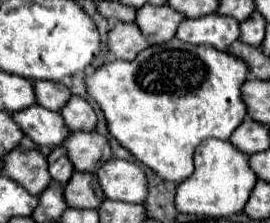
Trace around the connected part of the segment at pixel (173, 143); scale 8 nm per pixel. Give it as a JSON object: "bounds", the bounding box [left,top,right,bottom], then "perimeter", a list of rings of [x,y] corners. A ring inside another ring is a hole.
{"bounds":[87,38,249,182],"perimeter":[[[177,38],[165,44],[153,44],[143,50],[135,60],[115,60],[91,76],[87,76],[87,90],[101,106],[109,132],[145,166],[155,170],[163,180],[181,182],[193,174],[193,152],[197,144],[207,138],[227,140],[233,130],[245,120],[247,106],[241,98],[241,84],[247,80],[249,68],[227,52],[217,52],[213,46],[193,46]]]}

